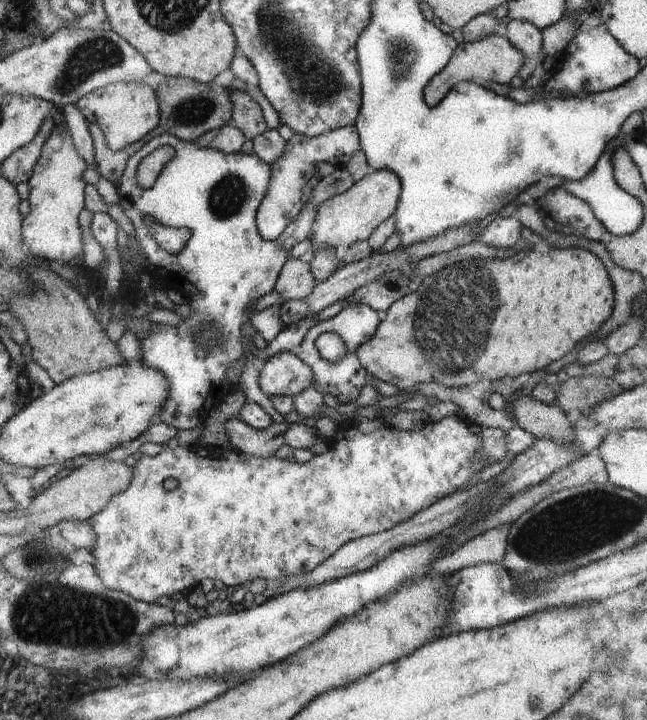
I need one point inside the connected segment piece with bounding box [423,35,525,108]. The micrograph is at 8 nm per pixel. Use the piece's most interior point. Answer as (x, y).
(494, 58)

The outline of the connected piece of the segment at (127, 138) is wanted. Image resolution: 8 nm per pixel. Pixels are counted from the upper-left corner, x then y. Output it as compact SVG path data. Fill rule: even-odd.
M136 82L108 84L104 88L98 88L86 96L82 96L75 102L75 105L86 118L86 122L97 124L98 128L101 128L106 146L112 152L118 152L138 140L142 140L143 136L158 126L160 120L156 92L150 86L136 84Z

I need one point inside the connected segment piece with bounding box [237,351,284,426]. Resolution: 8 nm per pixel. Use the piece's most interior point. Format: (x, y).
(248, 382)

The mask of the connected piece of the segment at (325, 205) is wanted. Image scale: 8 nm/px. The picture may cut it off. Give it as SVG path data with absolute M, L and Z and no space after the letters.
M371 170L364 178L355 182L350 190L325 199L316 208L316 220L307 237L313 246L309 255L313 255L320 248L335 249L339 246L350 248L356 242L368 241L372 232L396 212L401 190L400 179L394 172Z

